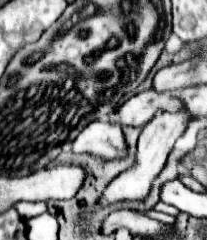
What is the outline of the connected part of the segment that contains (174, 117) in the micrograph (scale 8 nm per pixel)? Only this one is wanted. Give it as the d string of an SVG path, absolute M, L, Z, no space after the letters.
M186 112L180 114L158 114L150 124L146 124L142 128L142 134L138 138L138 148L136 148L136 160L134 164L124 170L122 174L118 174L102 192L100 200L98 200L98 208L116 204L116 202L144 202L152 190L152 182L154 178L162 172L166 158L174 146L174 142L182 136L186 122L190 120L190 116Z

